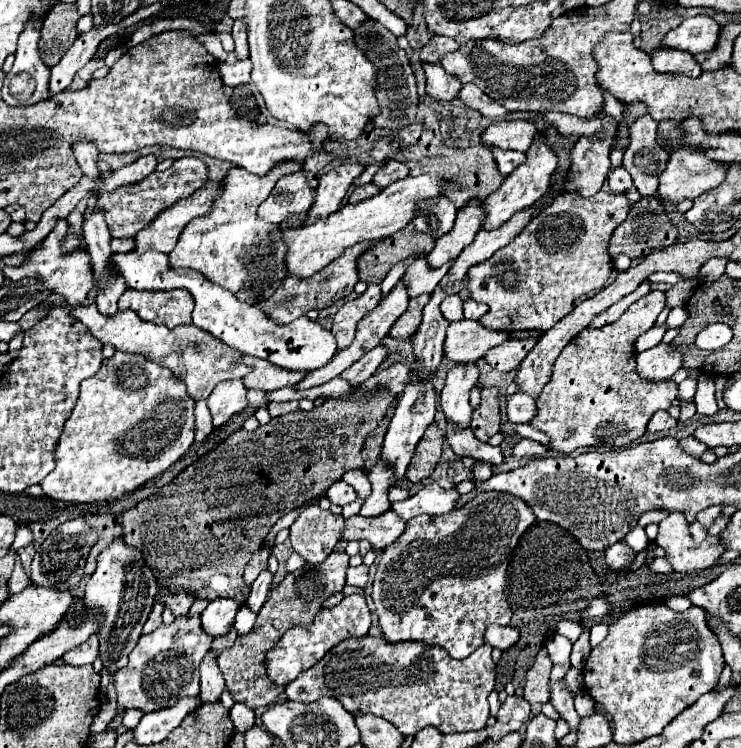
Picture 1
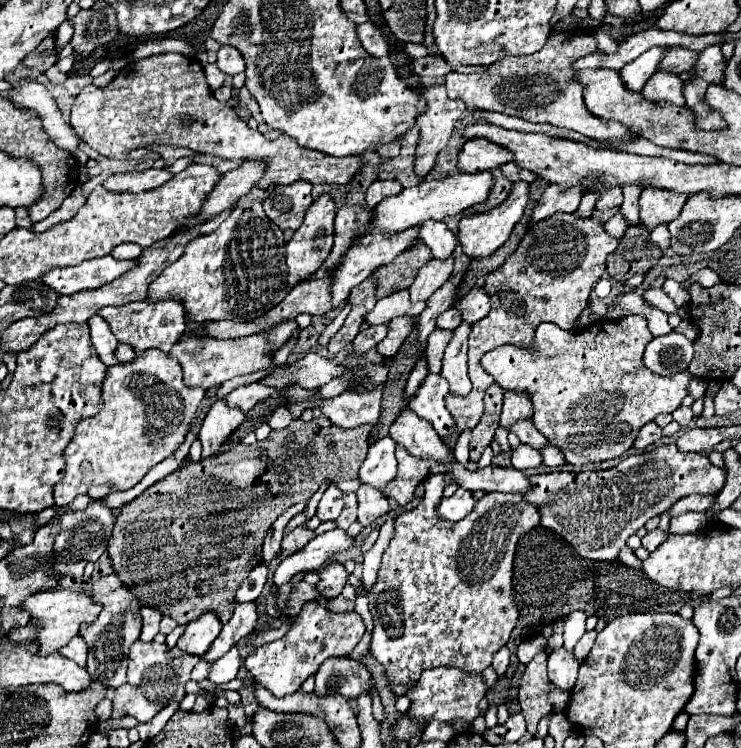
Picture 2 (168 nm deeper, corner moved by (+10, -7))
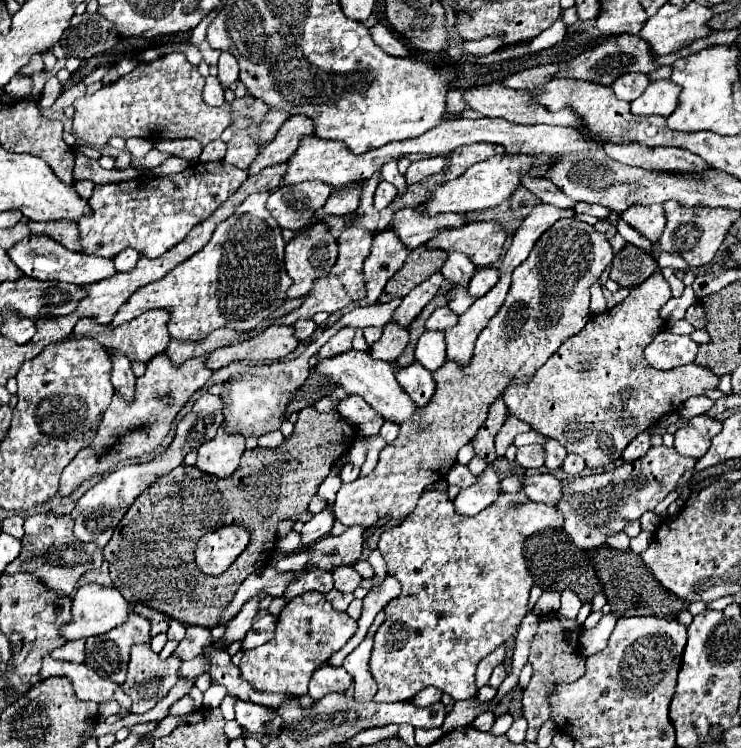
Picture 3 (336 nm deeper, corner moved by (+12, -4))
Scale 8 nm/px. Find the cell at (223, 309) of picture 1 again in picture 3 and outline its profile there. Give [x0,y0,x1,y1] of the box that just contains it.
[8,234,116,286]

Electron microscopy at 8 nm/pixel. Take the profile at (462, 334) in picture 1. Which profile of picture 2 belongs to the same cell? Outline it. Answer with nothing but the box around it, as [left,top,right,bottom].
[424,329,452,373]

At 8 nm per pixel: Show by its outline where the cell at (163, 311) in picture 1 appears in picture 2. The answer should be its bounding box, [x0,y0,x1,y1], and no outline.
[98,301,186,355]

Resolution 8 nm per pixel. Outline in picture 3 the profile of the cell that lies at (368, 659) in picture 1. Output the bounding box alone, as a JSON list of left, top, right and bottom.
[308,666,354,698]

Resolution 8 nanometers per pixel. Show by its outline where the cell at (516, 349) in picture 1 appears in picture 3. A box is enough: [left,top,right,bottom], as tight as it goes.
[502,270,718,470]

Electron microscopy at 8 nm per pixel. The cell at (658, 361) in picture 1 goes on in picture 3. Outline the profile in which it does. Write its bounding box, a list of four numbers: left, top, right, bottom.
[646,330,698,370]

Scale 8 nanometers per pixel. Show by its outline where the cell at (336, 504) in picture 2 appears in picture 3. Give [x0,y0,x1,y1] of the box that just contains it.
[300,506,334,548]

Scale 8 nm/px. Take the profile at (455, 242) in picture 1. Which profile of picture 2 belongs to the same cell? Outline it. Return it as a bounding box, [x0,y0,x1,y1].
[410,259,454,301]

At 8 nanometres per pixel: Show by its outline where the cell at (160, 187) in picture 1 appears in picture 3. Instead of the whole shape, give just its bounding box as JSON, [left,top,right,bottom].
[78,162,246,258]

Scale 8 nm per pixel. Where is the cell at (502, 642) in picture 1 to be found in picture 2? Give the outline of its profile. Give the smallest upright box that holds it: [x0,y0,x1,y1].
[492,647,510,675]

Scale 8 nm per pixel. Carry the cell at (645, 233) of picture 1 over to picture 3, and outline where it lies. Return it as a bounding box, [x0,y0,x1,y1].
[610,244,658,286]

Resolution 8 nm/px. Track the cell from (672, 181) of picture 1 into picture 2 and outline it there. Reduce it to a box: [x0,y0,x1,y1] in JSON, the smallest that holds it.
[640,191,688,231]

